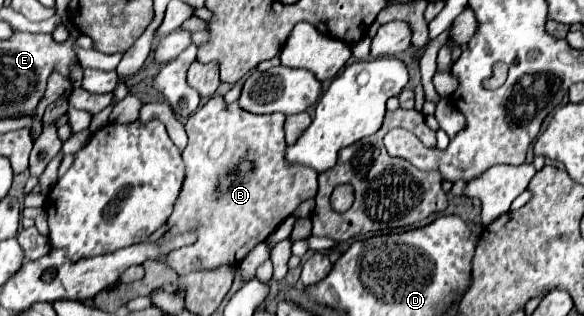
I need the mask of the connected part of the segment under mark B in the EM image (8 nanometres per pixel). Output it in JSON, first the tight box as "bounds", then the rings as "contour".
{"bounds":[164,96,318,276],"contour":[[[222,96],[210,98],[186,120],[188,146],[182,152],[182,158],[186,162],[186,180],[174,212],[168,220],[172,228],[170,232],[166,232],[166,236],[174,236],[180,230],[196,230],[198,242],[174,250],[164,258],[164,262],[168,262],[168,266],[174,268],[180,276],[186,276],[194,270],[218,268],[222,264],[238,266],[256,244],[264,242],[298,208],[298,204],[316,196],[318,172],[308,166],[288,166],[288,160],[284,158],[284,122],[284,114],[256,116],[240,110],[238,104],[224,104]]]}

